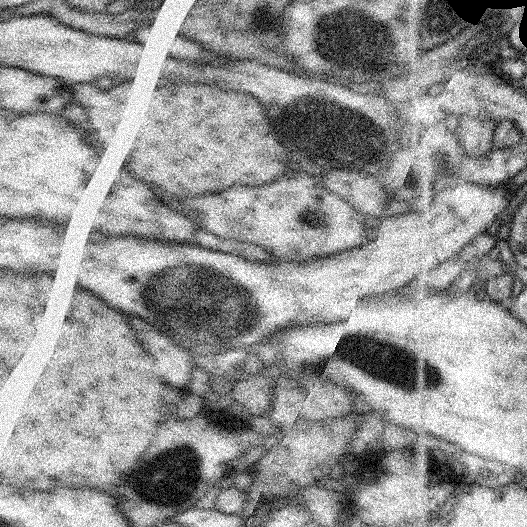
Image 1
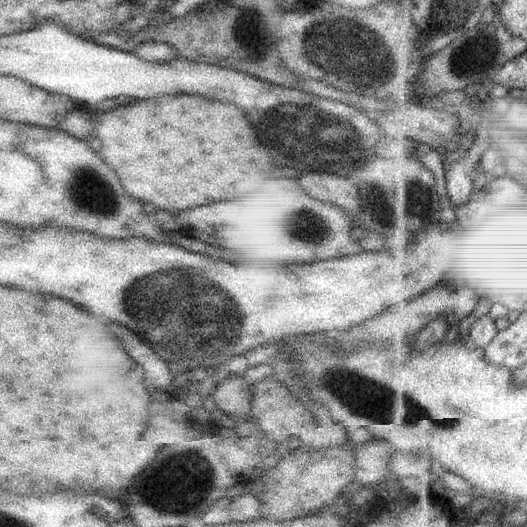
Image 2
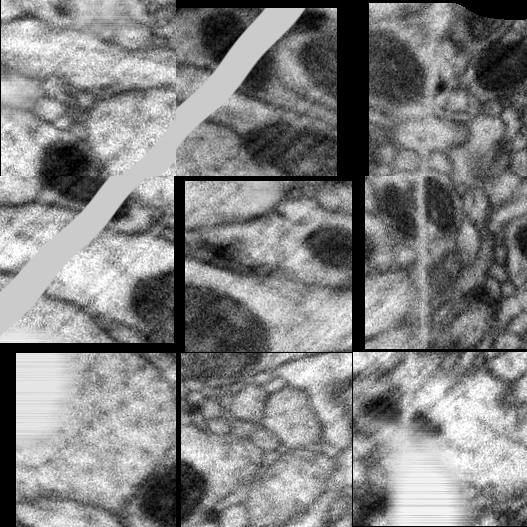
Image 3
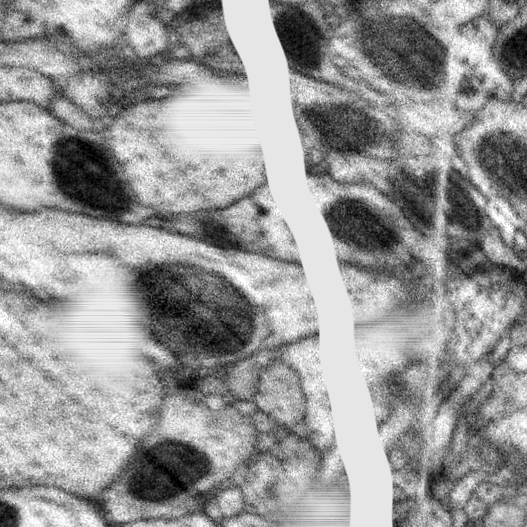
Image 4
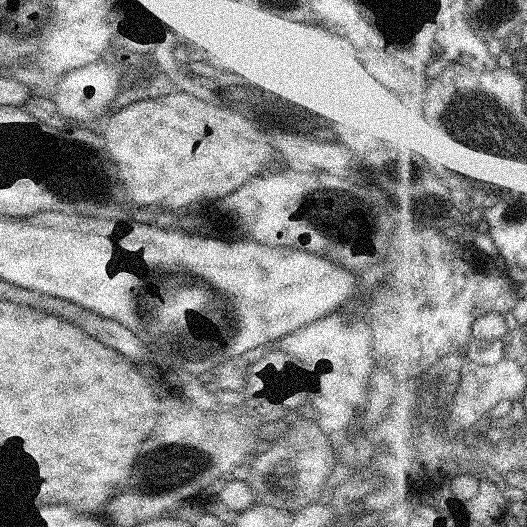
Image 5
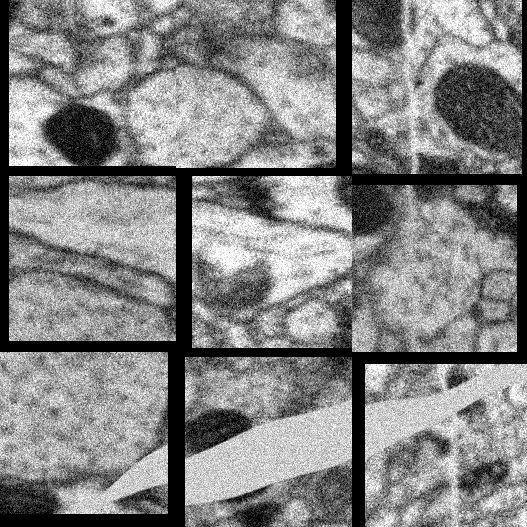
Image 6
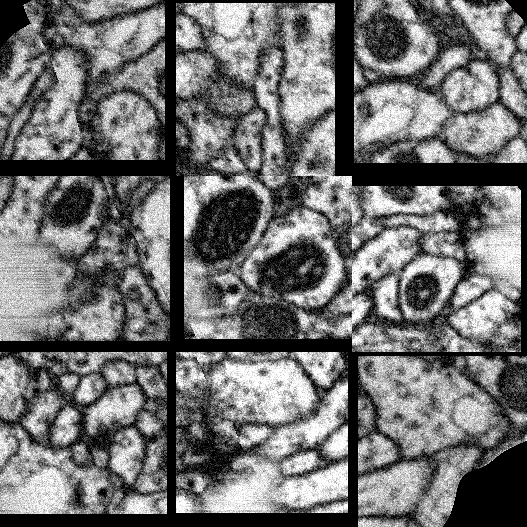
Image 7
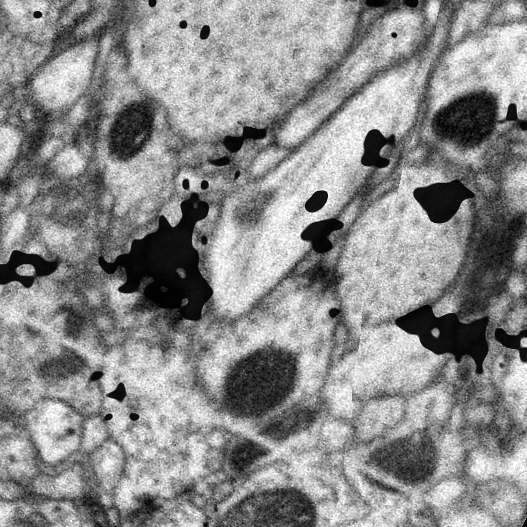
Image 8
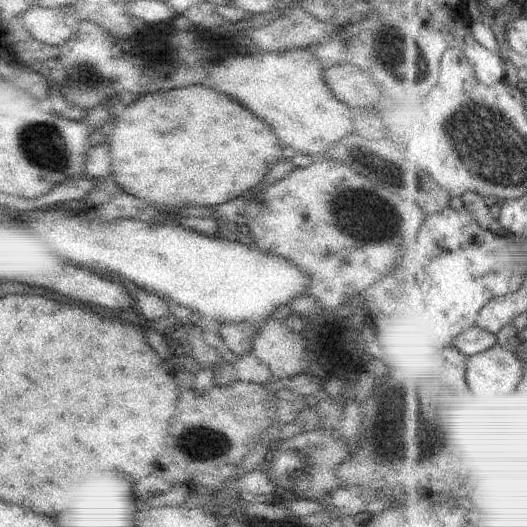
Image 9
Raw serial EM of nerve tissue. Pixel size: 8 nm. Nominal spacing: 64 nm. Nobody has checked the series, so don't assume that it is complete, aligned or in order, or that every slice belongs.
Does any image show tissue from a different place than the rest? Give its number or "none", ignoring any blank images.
7

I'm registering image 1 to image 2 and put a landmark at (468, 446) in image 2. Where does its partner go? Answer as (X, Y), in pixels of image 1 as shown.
(464, 410)

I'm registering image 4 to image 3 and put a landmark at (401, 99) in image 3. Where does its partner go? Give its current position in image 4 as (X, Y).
(418, 81)

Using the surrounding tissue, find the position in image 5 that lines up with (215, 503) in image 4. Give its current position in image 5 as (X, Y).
(215, 498)

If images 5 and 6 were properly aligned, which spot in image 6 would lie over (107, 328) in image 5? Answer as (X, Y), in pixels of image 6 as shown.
(144, 286)

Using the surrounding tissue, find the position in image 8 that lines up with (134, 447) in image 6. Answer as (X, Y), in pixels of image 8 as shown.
(147, 52)

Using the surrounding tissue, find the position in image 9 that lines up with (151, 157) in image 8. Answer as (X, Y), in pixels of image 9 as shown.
(209, 415)

